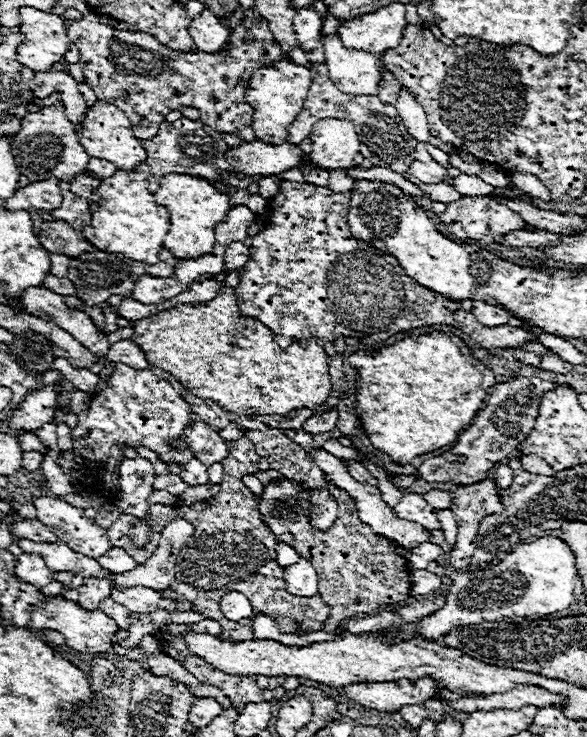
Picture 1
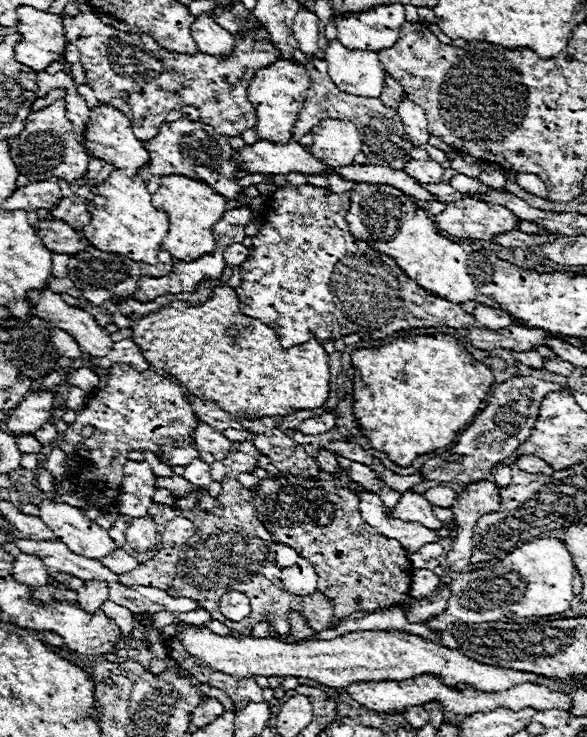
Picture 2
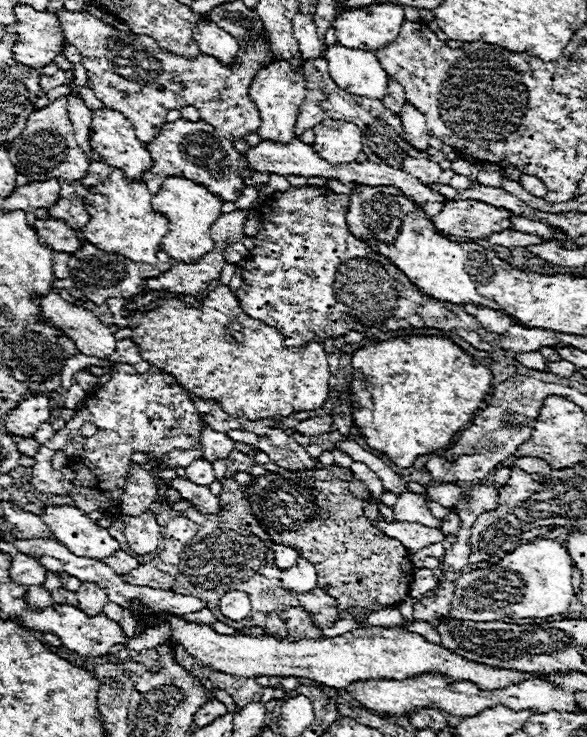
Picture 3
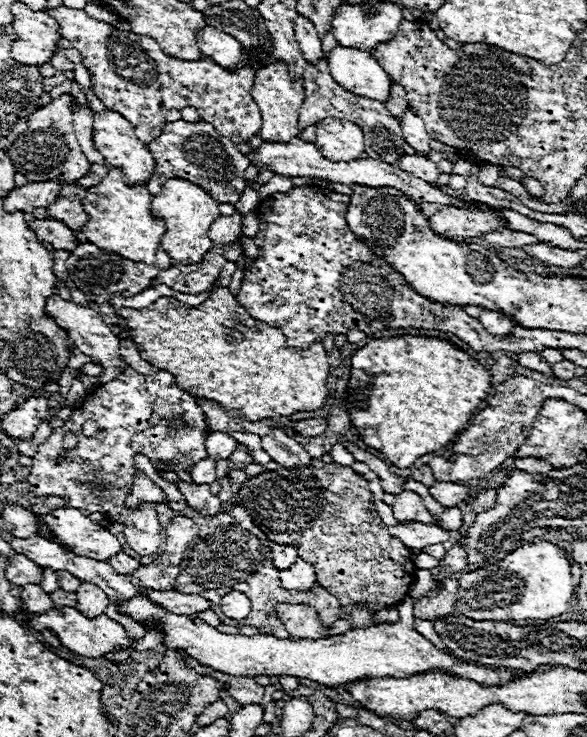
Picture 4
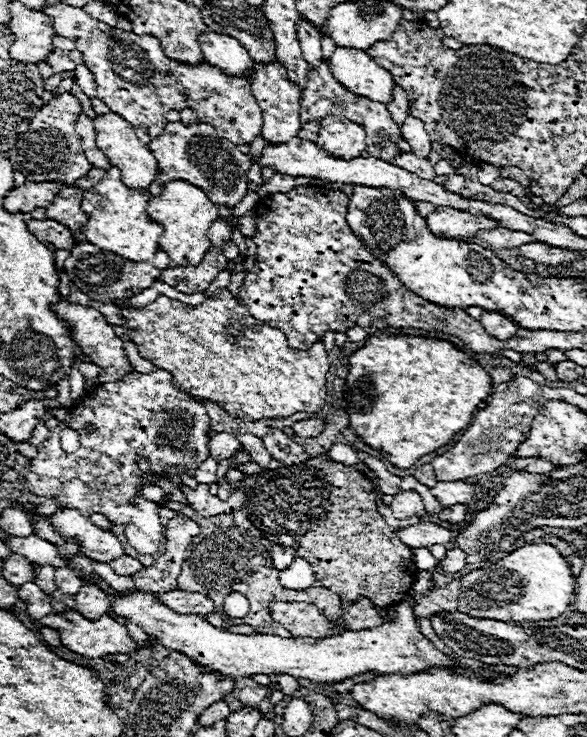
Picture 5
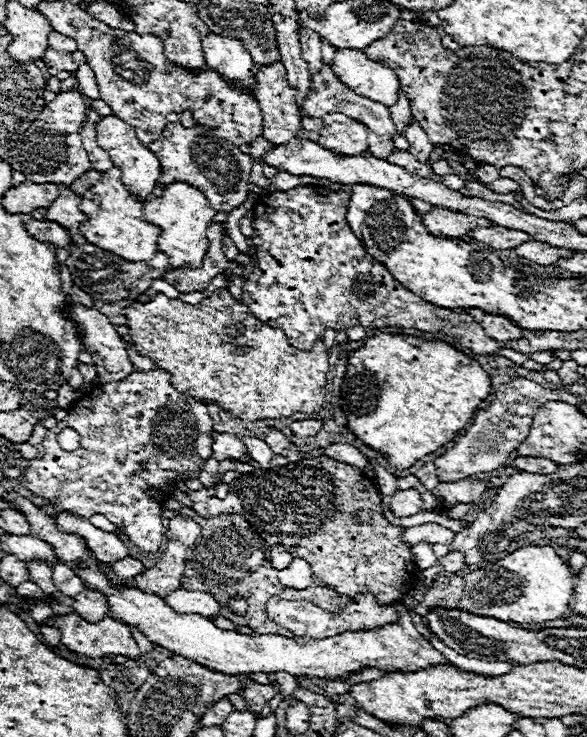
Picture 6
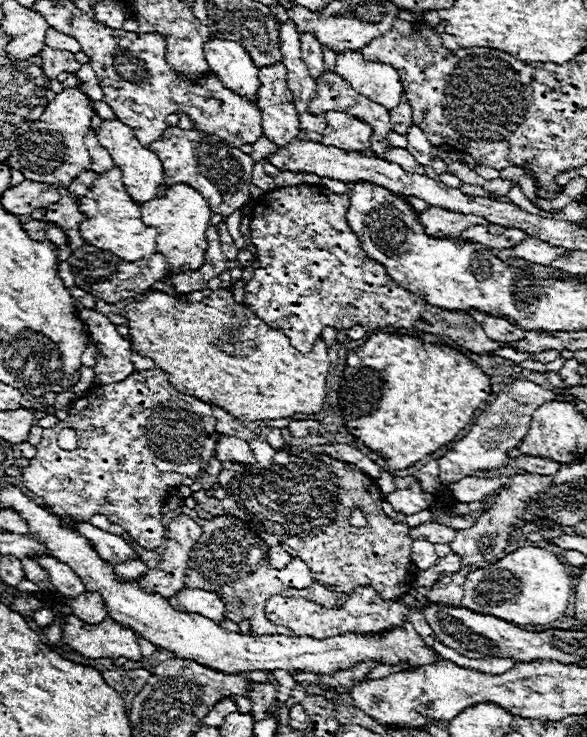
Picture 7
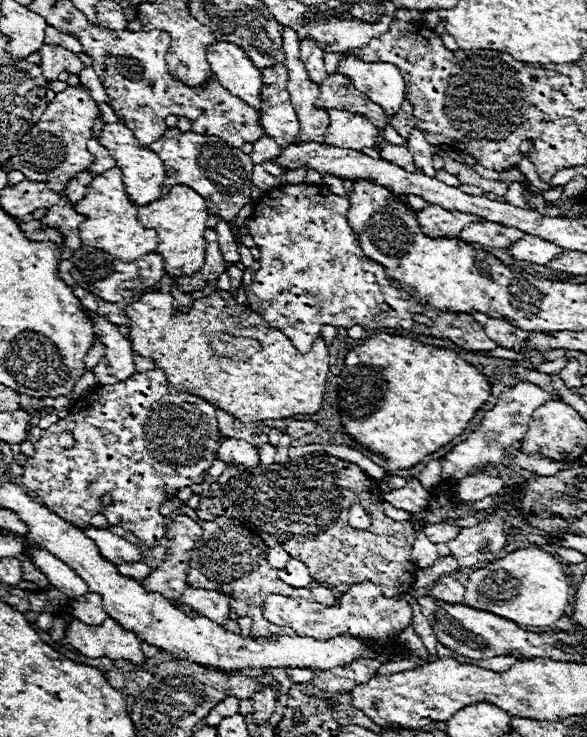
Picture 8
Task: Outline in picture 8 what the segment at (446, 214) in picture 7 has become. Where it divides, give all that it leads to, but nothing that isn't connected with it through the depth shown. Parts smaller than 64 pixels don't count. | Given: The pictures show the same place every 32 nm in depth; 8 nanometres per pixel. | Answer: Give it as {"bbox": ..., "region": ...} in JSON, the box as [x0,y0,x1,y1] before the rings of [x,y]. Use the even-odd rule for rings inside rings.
{"bbox":[416,204,480,238],"region":[[[428,204],[424,210],[420,210],[416,214],[418,214],[418,222],[420,222],[424,234],[428,234],[432,238],[458,238],[466,224],[480,222],[480,218],[474,214],[450,212],[440,206],[434,206],[434,204]]]}

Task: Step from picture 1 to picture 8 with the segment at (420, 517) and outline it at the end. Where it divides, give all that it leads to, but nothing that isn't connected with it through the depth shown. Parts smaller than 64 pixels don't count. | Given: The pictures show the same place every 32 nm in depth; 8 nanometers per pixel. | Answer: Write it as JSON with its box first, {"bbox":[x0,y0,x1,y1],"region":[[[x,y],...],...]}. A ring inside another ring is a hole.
{"bbox":[382,478,428,514],"region":[[[414,478],[408,486],[400,488],[400,490],[392,490],[386,492],[382,498],[386,502],[390,502],[396,510],[406,510],[408,514],[416,514],[428,508],[428,492],[426,488]]]}

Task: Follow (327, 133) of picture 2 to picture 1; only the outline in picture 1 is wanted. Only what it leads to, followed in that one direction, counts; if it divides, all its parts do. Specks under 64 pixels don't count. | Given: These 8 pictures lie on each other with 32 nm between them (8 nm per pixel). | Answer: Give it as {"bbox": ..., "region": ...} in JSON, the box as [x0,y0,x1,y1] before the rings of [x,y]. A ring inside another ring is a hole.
{"bbox":[310,118,360,170],"region":[[[324,118],[312,128],[310,160],[324,170],[340,170],[354,164],[360,140],[350,120]]]}

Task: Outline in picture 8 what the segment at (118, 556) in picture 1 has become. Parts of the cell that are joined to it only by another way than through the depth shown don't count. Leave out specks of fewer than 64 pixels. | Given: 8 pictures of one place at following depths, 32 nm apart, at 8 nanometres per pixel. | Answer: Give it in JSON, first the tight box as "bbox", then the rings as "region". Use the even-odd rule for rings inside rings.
{"bbox":[118,562,150,580],"region":[[[124,562],[124,564],[118,566],[118,572],[120,572],[122,576],[128,576],[128,578],[144,580],[144,578],[148,576],[150,568],[148,568],[148,564],[144,564],[144,562]]]}

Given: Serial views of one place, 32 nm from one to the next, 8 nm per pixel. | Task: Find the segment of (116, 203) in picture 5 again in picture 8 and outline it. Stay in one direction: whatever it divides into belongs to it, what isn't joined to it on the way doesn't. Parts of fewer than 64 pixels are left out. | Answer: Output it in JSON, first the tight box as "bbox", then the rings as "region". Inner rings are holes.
{"bbox":[76,168,158,262],"region":[[[112,168],[104,174],[98,174],[90,182],[88,194],[76,204],[76,210],[80,210],[80,214],[86,216],[86,222],[82,222],[78,228],[84,246],[96,246],[98,250],[108,250],[110,254],[116,254],[116,258],[124,262],[134,262],[140,260],[144,254],[156,252],[158,232],[140,226],[138,206],[130,202],[124,190],[120,168]]]}

